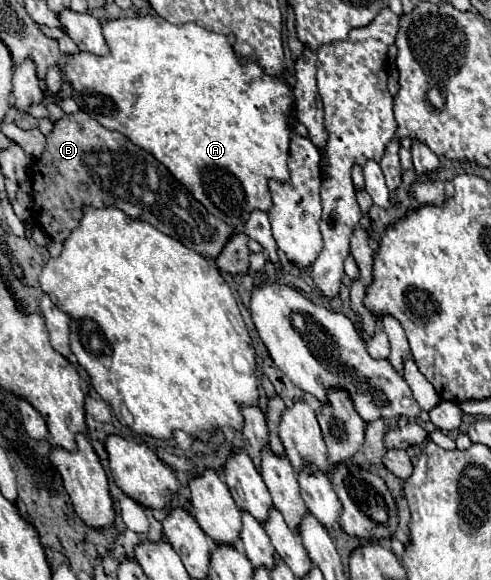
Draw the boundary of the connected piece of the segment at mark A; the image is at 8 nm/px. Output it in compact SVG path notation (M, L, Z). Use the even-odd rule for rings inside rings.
M137 16L137 18L117 18L117 20L109 20L103 24L103 36L105 42L109 46L109 54L107 56L97 56L91 52L75 52L69 54L65 64L61 66L63 72L63 80L67 84L71 84L73 88L73 100L77 102L77 106L91 114L91 118L95 118L99 124L103 124L109 130L119 130L121 134L125 134L127 138L131 138L131 142L135 142L139 148L147 150L149 154L153 154L163 166L167 166L167 170L171 170L171 174L187 188L191 190L191 196L195 200L199 200L209 214L219 216L223 222L227 222L229 226L233 226L235 230L241 230L249 218L249 214L253 210L269 210L271 208L271 196L269 196L269 188L267 188L267 180L275 178L279 182L285 182L289 178L289 170L287 170L287 158L289 158L289 128L287 128L287 114L293 106L293 92L291 88L275 76L267 76L257 64L253 62L239 62L233 54L233 40L229 36L221 36L215 32L209 32L201 26L197 26L195 22L189 24L181 24L181 26L173 26L167 20L163 20L161 16Z

